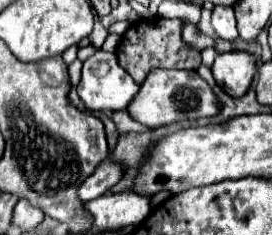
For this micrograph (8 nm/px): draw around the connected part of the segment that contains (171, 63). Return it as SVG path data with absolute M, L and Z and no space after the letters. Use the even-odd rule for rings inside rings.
M163 17L139 19L129 25L129 29L121 35L115 53L119 57L121 67L135 79L135 83L141 85L151 69L187 69L187 71L199 69L201 53L181 39L181 27L183 27L181 19Z

